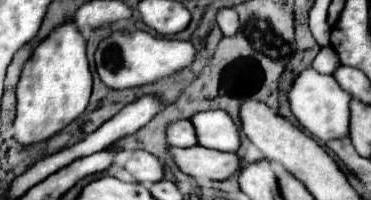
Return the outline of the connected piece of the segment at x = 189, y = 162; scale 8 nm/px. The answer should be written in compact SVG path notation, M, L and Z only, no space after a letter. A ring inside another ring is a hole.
M203 146L171 148L171 154L173 154L177 166L193 178L227 180L233 174L239 174L243 168L243 160L237 154L211 150L211 148L203 148Z

